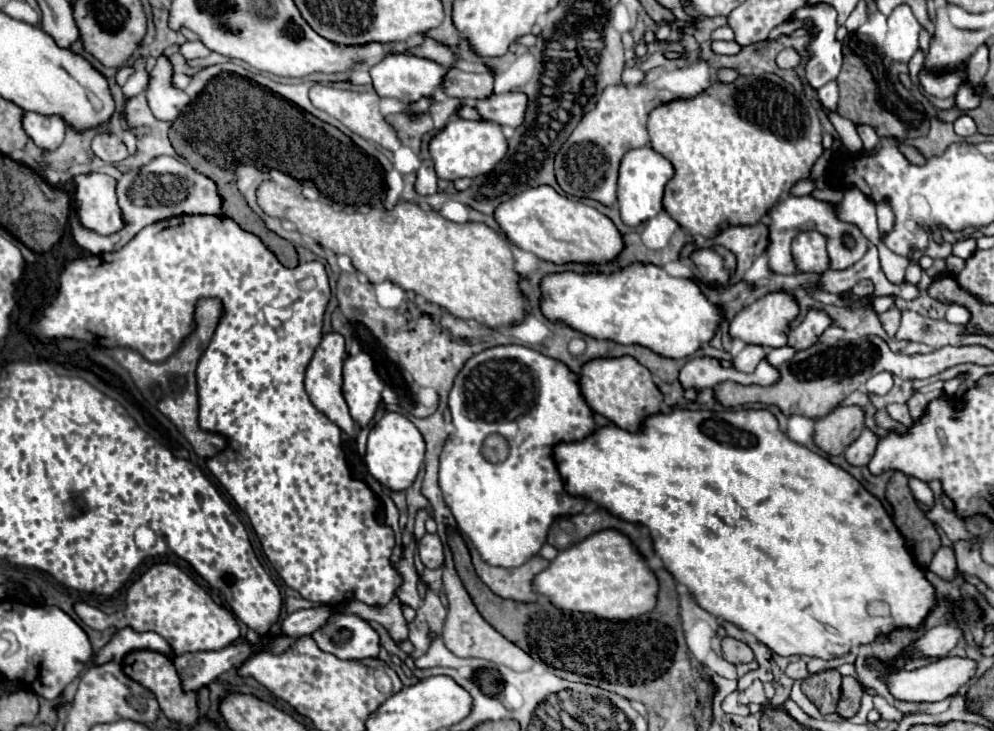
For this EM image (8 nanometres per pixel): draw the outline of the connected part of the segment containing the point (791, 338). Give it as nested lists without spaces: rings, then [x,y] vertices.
[[[809,309],[805,319],[797,327],[787,329],[787,345],[795,351],[807,349],[819,343],[821,333],[833,325],[833,319],[823,309]]]

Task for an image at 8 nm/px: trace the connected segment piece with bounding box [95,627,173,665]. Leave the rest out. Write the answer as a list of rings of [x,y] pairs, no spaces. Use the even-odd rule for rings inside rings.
[[[123,627],[117,629],[115,635],[109,639],[109,643],[105,643],[105,647],[101,647],[95,653],[95,665],[103,665],[103,663],[121,663],[123,657],[131,651],[141,651],[141,649],[149,649],[149,651],[157,651],[165,657],[173,657],[173,651],[169,647],[169,643],[153,633],[153,631],[145,631],[145,633],[137,633],[131,627]]]

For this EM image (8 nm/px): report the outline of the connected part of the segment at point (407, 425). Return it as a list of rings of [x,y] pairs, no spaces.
[[[385,413],[369,431],[365,467],[369,475],[389,491],[405,491],[413,485],[425,455],[425,441],[419,429],[401,413]]]

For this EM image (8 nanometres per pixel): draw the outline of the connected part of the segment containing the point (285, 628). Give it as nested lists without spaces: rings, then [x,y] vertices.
[[[329,605],[315,607],[315,609],[299,609],[293,615],[289,615],[289,617],[283,619],[281,631],[285,635],[291,635],[291,637],[311,635],[321,625],[325,625],[325,621],[329,619],[329,615],[331,615],[331,607]]]

